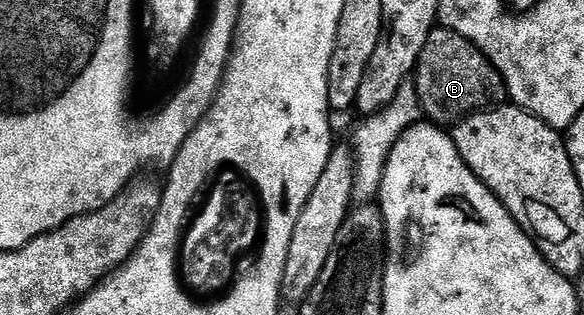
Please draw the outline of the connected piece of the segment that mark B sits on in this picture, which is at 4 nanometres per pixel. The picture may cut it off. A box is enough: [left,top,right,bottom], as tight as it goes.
[415,28,503,124]

